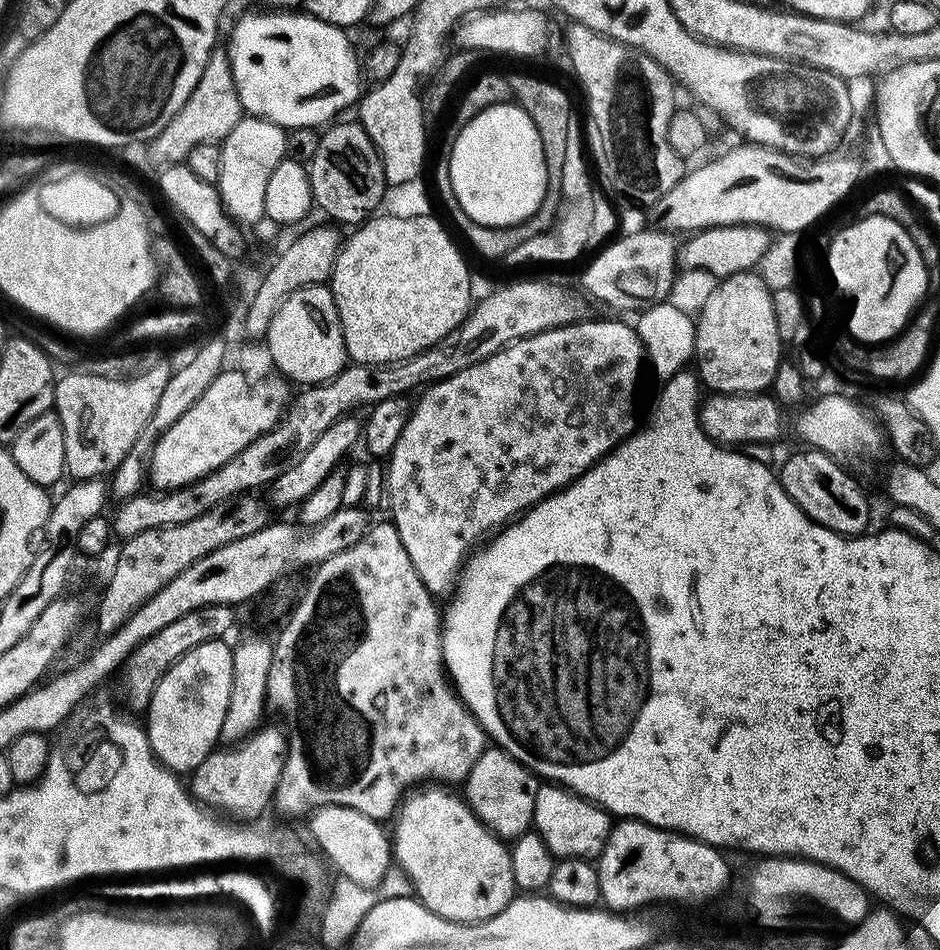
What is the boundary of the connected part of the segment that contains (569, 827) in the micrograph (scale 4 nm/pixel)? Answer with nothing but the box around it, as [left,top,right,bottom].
[534,782,613,861]

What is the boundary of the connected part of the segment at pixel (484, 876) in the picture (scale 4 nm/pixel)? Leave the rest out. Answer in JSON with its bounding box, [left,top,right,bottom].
[390,786,517,924]

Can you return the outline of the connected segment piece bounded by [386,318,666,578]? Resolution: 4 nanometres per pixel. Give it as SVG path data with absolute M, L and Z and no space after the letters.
M589 318L582 321L574 321L573 324L559 325L556 328L544 328L540 332L527 333L507 344L503 348L500 348L496 352L486 354L486 358L482 358L478 362L474 362L470 366L466 366L462 370L458 370L454 374L450 374L446 378L441 380L434 380L429 384L425 384L420 388L415 395L413 395L408 401L408 409L405 421L403 421L403 427L399 430L398 438L395 439L394 448L391 453L386 457L386 463L388 463L388 488L392 491L392 508L390 504L390 512L394 517L394 523L396 529L402 534L402 542L406 546L406 550L412 555L412 561L416 563L416 569L420 572L421 577L428 578L428 576L440 576L448 568L448 559L452 556L452 551L471 534L475 533L477 529L481 527L491 516L499 517L501 514L511 513L513 510L520 508L536 499L538 496L544 495L548 489L555 487L556 484L562 484L565 480L576 476L581 470L586 467L590 462L594 462L603 454L607 448L614 442L618 442L618 438L622 438L626 434L630 434L635 428L639 428L640 424L650 414L650 410L654 410L654 406L659 402L662 393L666 388L666 381L664 375L660 372L660 364L655 359L655 352L651 349L650 343L647 341L647 337L632 324L627 324L624 320L596 320L597 318Z

